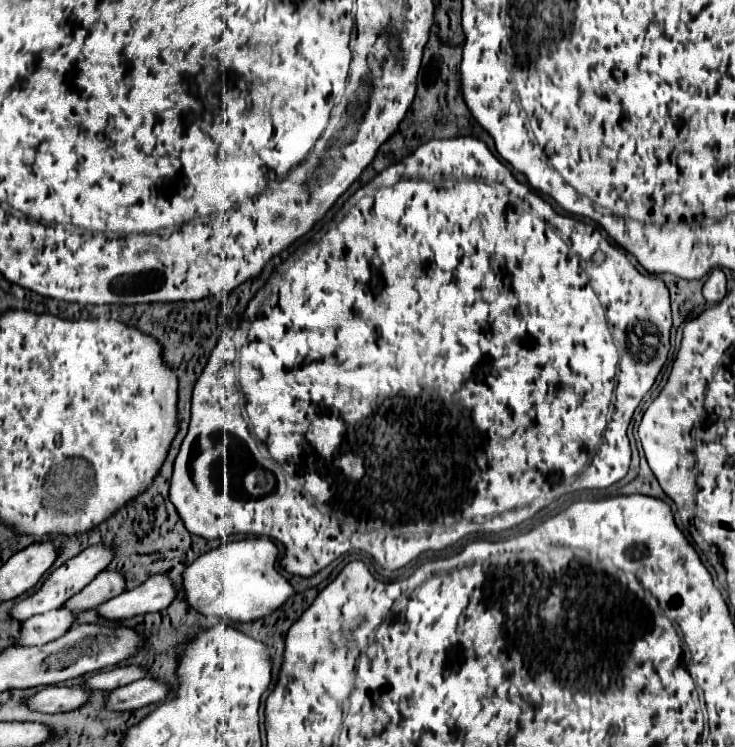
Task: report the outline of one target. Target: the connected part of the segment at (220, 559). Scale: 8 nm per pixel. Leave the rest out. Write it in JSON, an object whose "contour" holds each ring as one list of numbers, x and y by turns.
{"contour":[[244,538,222,544,202,554,184,572,186,600,200,614,214,614,232,622,254,622,270,616,296,594,294,586,280,574,280,552,268,538]]}

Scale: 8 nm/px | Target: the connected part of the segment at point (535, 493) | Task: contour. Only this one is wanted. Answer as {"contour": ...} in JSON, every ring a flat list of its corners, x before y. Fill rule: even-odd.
{"contour":[[470,136,430,140,422,144,414,154,398,164,391,164,358,190,356,198,358,202,348,210,348,214,292,268,286,270,278,292,277,279,270,278,258,291,264,291,266,298,262,300,258,316,248,330,248,342,240,350,238,370,250,424,244,422,240,412,234,364,232,368,216,368,216,372,212,372,212,360,208,360,202,370,192,394,192,420,188,434,180,446,172,474,172,504,176,506,184,526,202,538,220,540,234,534,254,534,282,542,286,548,282,566,296,576,314,576,332,560,352,550,364,550,372,554,382,568,398,570,418,554,426,550,444,550,466,534,502,532,514,528,562,494,586,488,608,488,622,480,630,466,630,442,626,436,630,418,644,394,656,382,656,376,670,352,672,310,664,282,654,274,642,274,630,262,626,250,610,244,596,226,552,210,552,206,536,192,520,184,482,140],[596,250,602,250,605,255,600,265,592,261],[612,392,616,400,608,422],[258,442,268,448,270,458,262,454]]}

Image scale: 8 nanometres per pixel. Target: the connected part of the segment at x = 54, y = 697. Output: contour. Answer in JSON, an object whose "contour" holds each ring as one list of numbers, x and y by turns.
{"contour":[[48,686,36,692,36,696,28,698,30,708,46,714,58,714,58,712,70,712,78,710,84,704,88,704,90,692,82,688,68,688,68,686]]}

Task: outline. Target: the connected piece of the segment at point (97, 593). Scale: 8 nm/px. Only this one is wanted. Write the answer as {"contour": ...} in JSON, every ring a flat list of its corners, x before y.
{"contour":[[106,570,106,572,100,572,82,592,78,592,76,596,72,596,64,606,72,608,72,610,96,608,96,606,108,602,110,598,118,596,124,590,126,590,124,576,120,572]]}

